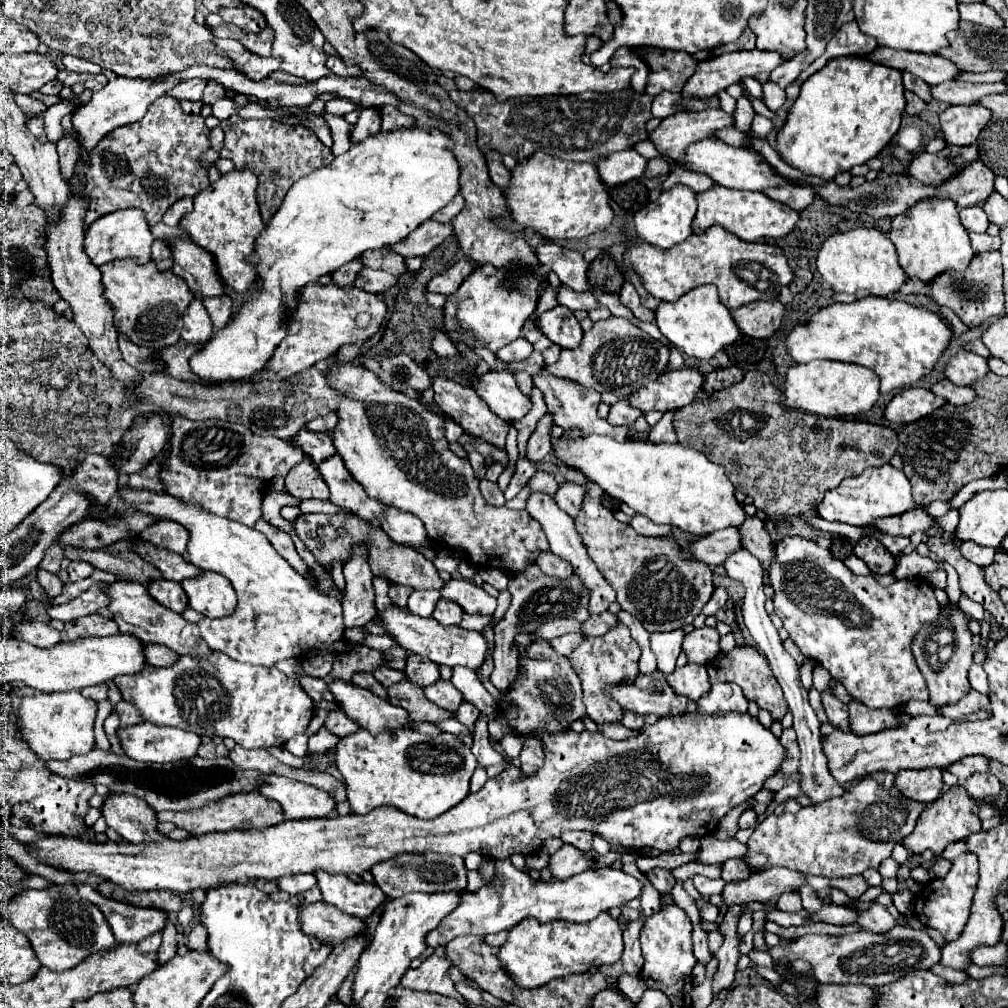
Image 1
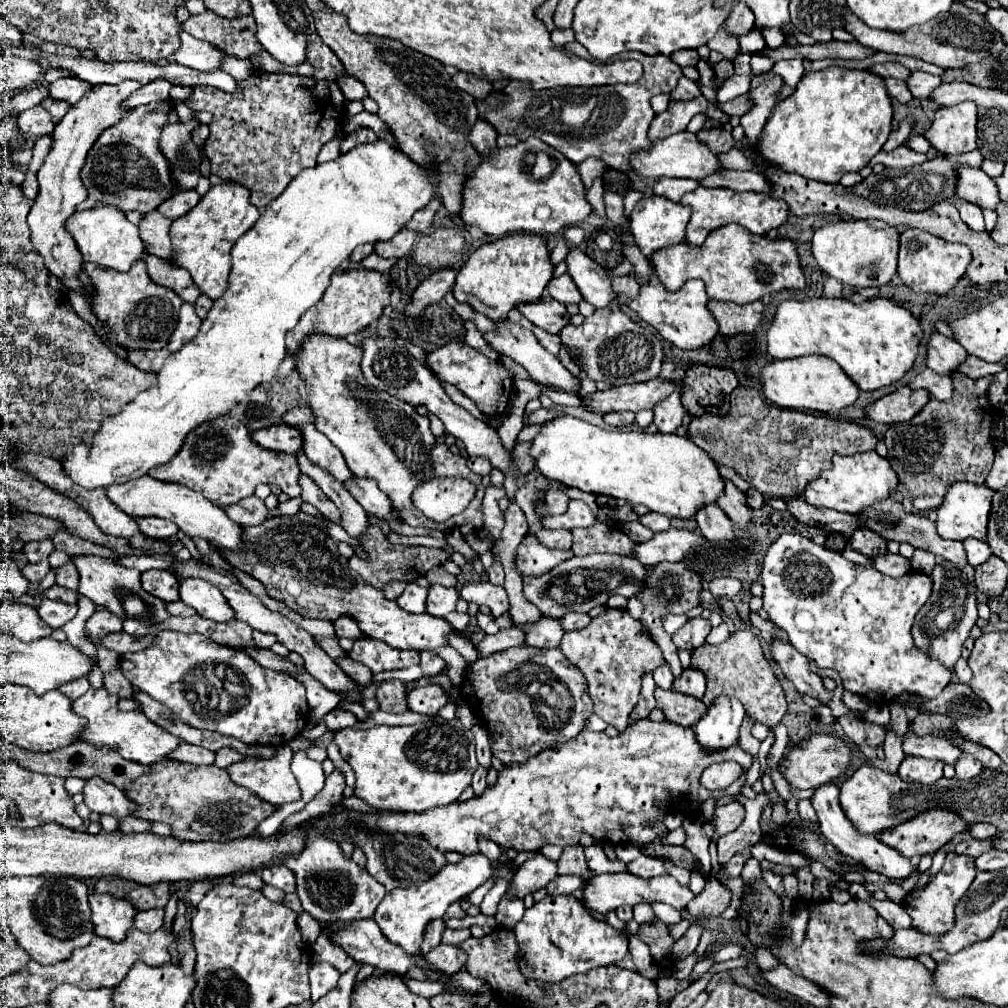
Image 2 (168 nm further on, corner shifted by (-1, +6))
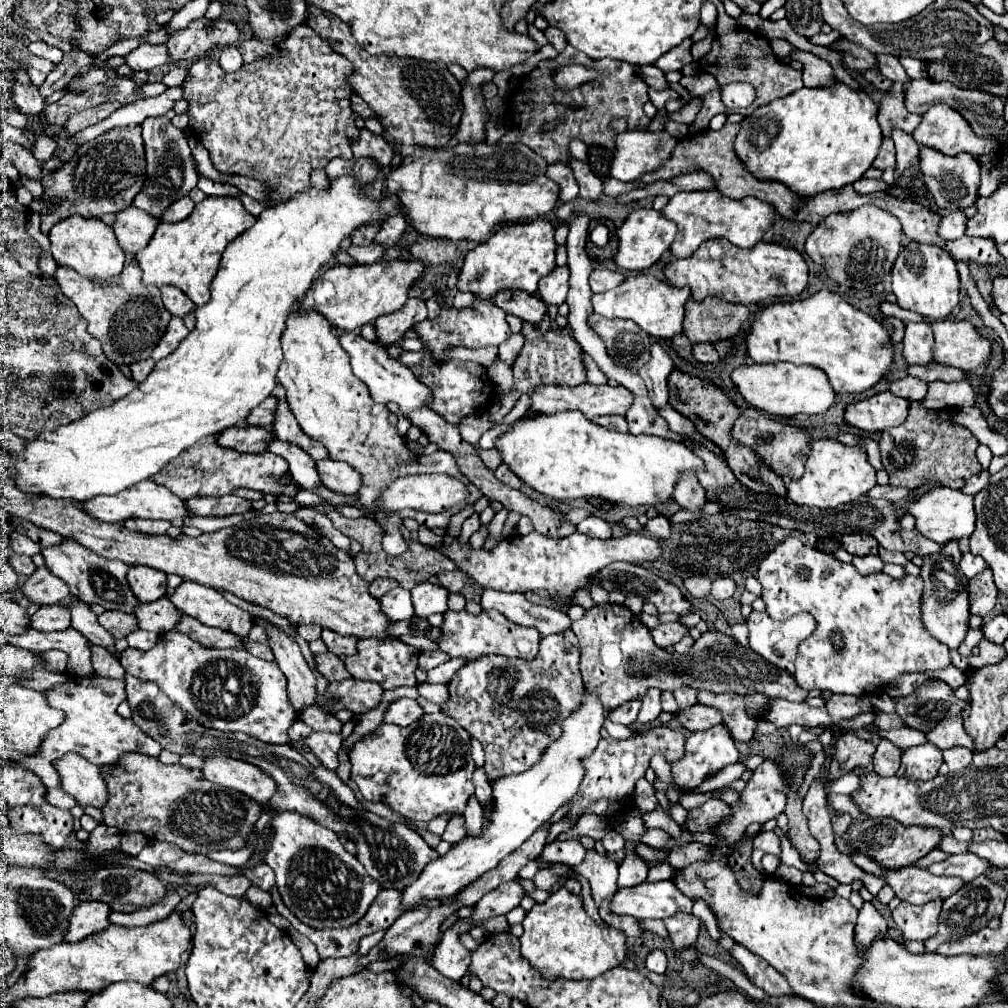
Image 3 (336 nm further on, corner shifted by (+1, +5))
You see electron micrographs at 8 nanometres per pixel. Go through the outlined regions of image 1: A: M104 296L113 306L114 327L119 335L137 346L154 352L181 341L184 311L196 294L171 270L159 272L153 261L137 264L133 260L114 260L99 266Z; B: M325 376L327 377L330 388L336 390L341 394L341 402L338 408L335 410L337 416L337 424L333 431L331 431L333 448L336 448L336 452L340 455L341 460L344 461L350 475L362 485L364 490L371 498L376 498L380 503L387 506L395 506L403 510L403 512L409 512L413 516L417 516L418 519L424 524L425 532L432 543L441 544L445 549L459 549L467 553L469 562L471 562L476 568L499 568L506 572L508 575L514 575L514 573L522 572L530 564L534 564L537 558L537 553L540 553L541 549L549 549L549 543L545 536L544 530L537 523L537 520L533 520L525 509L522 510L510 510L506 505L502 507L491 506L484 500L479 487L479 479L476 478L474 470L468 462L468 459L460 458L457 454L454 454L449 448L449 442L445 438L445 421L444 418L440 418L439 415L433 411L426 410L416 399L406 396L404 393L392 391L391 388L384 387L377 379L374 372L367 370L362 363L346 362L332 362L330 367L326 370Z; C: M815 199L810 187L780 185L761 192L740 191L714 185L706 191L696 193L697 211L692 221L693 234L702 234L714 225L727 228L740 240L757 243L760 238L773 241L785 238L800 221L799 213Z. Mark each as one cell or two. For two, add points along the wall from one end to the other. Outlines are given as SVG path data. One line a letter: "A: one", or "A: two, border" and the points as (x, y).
A: one
B: one
C: two, border (761, 193), (764, 193), (770, 199), (775, 199), (789, 205), (798, 213)

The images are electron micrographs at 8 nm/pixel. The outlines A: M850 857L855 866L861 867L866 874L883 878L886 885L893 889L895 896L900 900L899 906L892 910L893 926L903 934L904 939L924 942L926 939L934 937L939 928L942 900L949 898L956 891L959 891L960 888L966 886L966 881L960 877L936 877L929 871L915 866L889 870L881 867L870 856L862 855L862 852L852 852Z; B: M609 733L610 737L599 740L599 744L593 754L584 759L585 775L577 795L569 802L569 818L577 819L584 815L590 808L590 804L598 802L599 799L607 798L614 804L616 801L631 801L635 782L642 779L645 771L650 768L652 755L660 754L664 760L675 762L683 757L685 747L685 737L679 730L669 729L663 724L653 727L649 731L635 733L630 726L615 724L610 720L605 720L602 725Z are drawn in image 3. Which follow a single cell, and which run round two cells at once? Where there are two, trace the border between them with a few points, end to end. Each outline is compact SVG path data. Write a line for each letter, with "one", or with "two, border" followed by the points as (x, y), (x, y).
A: two, border (941, 900), (936, 898), (922, 904), (913, 904), (906, 901), (900, 902)
B: two, border (636, 734), (623, 739), (610, 737)

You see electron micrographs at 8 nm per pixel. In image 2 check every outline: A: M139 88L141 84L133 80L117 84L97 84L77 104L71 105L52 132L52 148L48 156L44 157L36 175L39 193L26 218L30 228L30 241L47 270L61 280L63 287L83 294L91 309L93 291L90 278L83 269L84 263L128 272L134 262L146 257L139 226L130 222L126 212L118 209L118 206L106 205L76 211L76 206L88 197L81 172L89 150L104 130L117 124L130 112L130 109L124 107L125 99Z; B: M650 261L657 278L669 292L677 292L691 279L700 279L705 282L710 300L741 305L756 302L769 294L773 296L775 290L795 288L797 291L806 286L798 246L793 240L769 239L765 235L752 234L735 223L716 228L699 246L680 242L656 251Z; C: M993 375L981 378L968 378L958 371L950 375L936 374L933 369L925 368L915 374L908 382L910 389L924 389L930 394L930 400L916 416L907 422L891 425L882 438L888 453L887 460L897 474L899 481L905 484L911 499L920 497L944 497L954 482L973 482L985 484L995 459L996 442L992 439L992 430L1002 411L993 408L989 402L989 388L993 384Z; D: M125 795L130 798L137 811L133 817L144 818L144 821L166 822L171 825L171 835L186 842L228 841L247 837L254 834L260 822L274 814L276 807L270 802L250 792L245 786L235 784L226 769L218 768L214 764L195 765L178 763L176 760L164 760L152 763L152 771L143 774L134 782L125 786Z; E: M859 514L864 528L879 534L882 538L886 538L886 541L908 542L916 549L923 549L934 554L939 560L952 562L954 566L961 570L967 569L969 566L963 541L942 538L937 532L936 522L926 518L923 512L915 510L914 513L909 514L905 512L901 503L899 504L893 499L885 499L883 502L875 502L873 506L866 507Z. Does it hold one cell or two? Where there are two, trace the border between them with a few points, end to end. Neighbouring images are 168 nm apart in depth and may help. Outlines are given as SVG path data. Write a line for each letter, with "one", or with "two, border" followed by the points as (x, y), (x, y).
A: two, border (75, 210), (66, 220), (65, 228), (72, 236), (84, 262)
B: one
C: two, border (950, 374), (953, 395), (944, 400), (930, 397)
D: one
E: one

